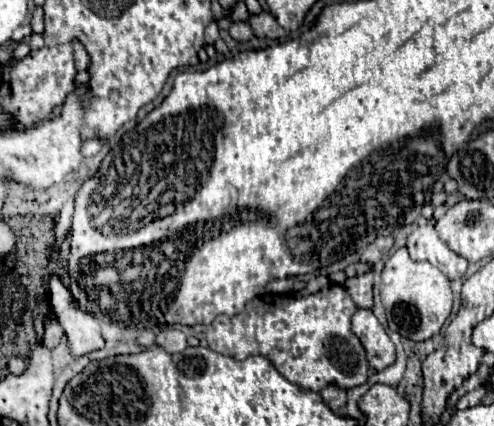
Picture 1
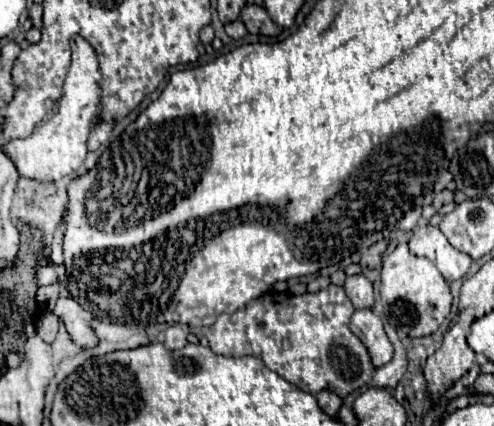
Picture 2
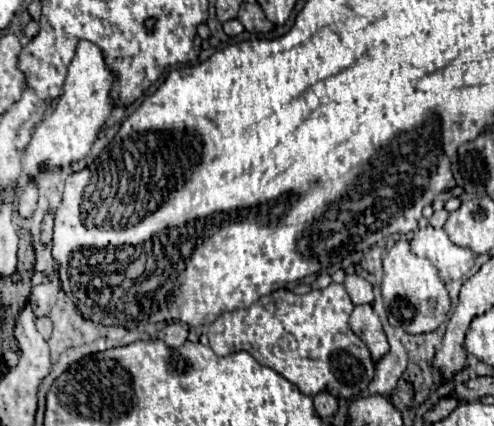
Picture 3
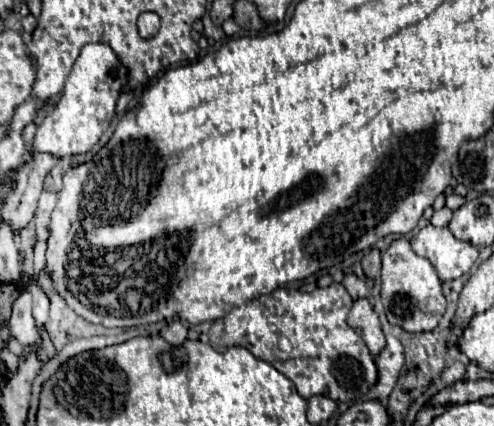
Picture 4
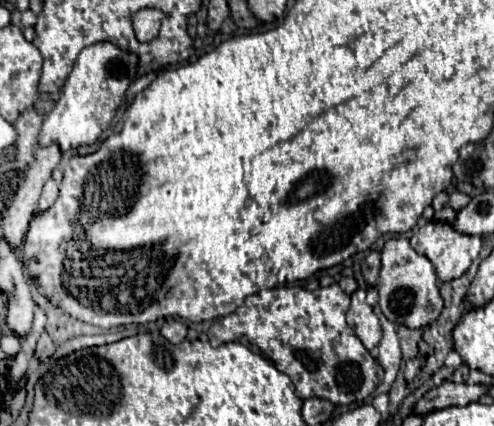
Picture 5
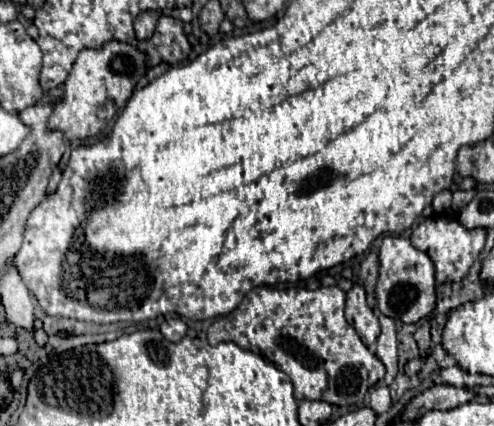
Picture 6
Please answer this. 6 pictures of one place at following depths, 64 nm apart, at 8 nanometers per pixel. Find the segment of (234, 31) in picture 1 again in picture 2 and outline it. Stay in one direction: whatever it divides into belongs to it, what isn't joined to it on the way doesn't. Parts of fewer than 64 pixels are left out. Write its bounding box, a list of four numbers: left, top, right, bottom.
[224,20,246,40]

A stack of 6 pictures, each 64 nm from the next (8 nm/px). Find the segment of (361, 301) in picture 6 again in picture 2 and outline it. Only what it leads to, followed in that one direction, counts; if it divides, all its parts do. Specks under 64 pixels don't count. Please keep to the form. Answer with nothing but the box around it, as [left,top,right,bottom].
[350,308,394,368]

